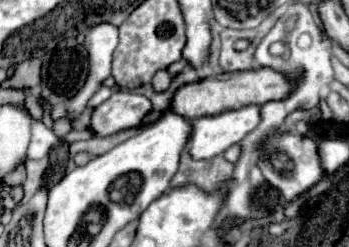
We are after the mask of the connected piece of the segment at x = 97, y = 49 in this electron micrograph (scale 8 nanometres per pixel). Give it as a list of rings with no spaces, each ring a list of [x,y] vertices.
[[[97,24],[85,34],[85,48],[89,52],[89,76],[85,86],[67,102],[67,108],[73,116],[79,116],[85,110],[87,100],[101,88],[101,82],[111,76],[111,56],[117,48],[115,24]]]

